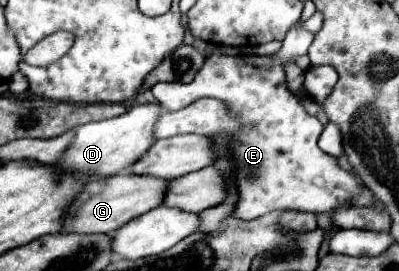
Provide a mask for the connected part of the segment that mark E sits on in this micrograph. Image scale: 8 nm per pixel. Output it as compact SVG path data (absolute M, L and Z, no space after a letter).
M297 24L287 32L281 50L273 56L245 58L213 54L207 56L193 82L159 82L151 88L155 100L165 110L181 110L193 100L207 96L225 102L229 112L233 112L233 116L245 124L245 128L231 132L233 180L239 192L231 214L233 218L255 220L273 210L331 212L345 202L369 204L369 200L373 200L369 188L363 188L351 172L339 166L335 156L317 146L323 124L309 116L299 98L287 88L285 64L305 56L311 40L313 34L301 30Z

